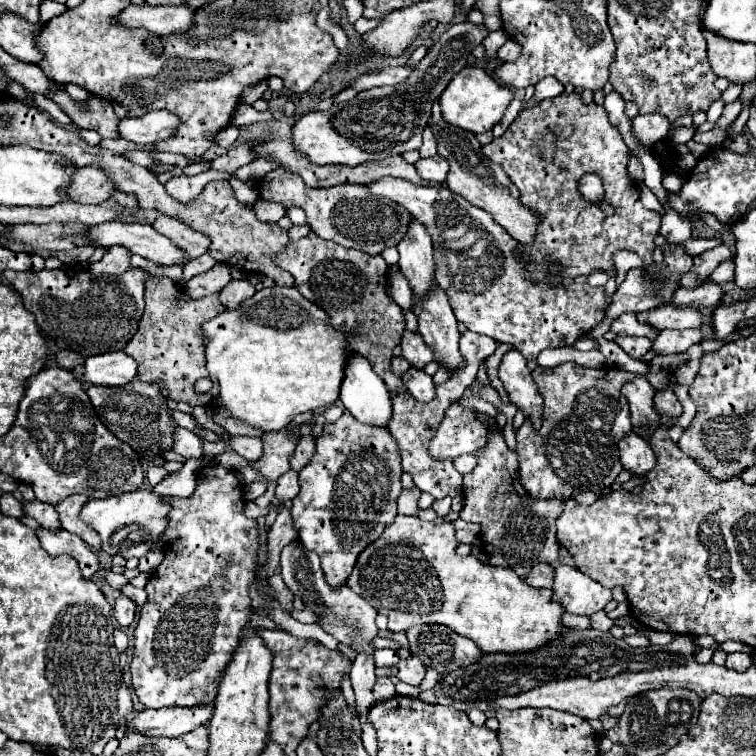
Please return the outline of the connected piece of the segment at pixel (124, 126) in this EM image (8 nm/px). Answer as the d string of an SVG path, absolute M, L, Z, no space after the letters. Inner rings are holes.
M152 110L140 118L124 118L120 122L120 136L136 144L152 144L170 138L180 126L180 118L168 110Z

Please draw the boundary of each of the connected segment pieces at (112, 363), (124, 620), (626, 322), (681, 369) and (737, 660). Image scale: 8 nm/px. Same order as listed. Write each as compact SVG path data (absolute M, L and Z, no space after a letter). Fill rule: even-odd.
M106 352L86 360L84 380L96 386L124 386L138 374L136 360L126 352Z
M122 594L114 604L114 618L118 620L122 628L126 628L134 622L134 616L136 616L136 604L128 596Z
M622 314L620 318L614 320L610 330L618 336L646 336L650 340L654 340L658 336L658 330L654 326L638 322L638 318L634 314Z
M692 346L684 354L656 356L650 362L650 372L648 372L650 384L656 390L674 388L676 384L690 386L690 382L694 382L694 374L698 372L700 356L702 356L700 346Z
M734 652L734 654L728 654L728 660L726 660L726 668L732 668L732 670L746 670L748 666L752 664L752 658L744 652Z

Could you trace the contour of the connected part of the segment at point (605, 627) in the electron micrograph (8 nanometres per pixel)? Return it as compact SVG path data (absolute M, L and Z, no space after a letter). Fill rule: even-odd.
M598 612L598 614L594 614L594 616L590 616L590 620L594 620L594 628L598 628L598 630L602 630L602 632L608 632L612 626L616 626L616 622L614 620L610 620L608 616L606 616L606 612Z

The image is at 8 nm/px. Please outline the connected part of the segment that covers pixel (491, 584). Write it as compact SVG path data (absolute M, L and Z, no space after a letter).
M398 514L398 516L396 516L396 522L384 530L382 538L378 538L378 542L370 544L370 546L358 556L358 562L356 562L356 566L354 566L352 574L350 574L350 580L348 580L350 584L348 584L348 586L350 586L358 596L362 596L370 606L374 606L374 610L378 610L380 614L384 614L384 616L388 618L388 630L390 630L390 632L404 632L404 630L408 630L408 628L412 628L412 626L418 626L418 624L444 624L444 626L452 628L456 634L474 640L474 642L482 648L482 652L486 652L486 654L498 654L498 652L502 652L502 654L524 654L524 652L534 652L534 650L540 650L542 646L546 646L548 642L554 642L554 640L562 638L562 634L564 634L564 630L566 630L564 624L562 624L564 606L552 598L552 590L534 590L534 588L528 586L524 580L520 580L512 570L496 568L496 566L490 566L490 564L482 564L482 562L478 562L478 560L472 558L472 556L460 558L460 556L456 554L458 544L456 536L454 536L454 526L452 526L452 522L442 522L442 524L436 526L434 522L422 522L422 520L418 520L416 516L402 516L402 514Z

